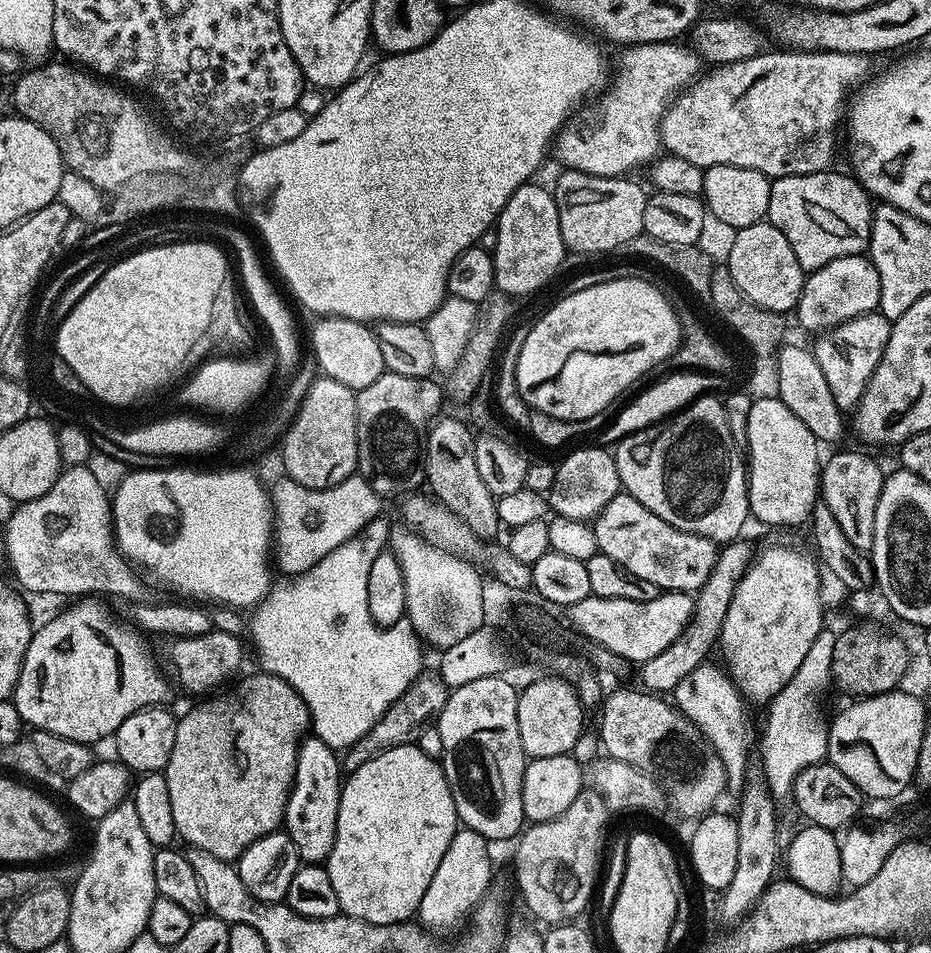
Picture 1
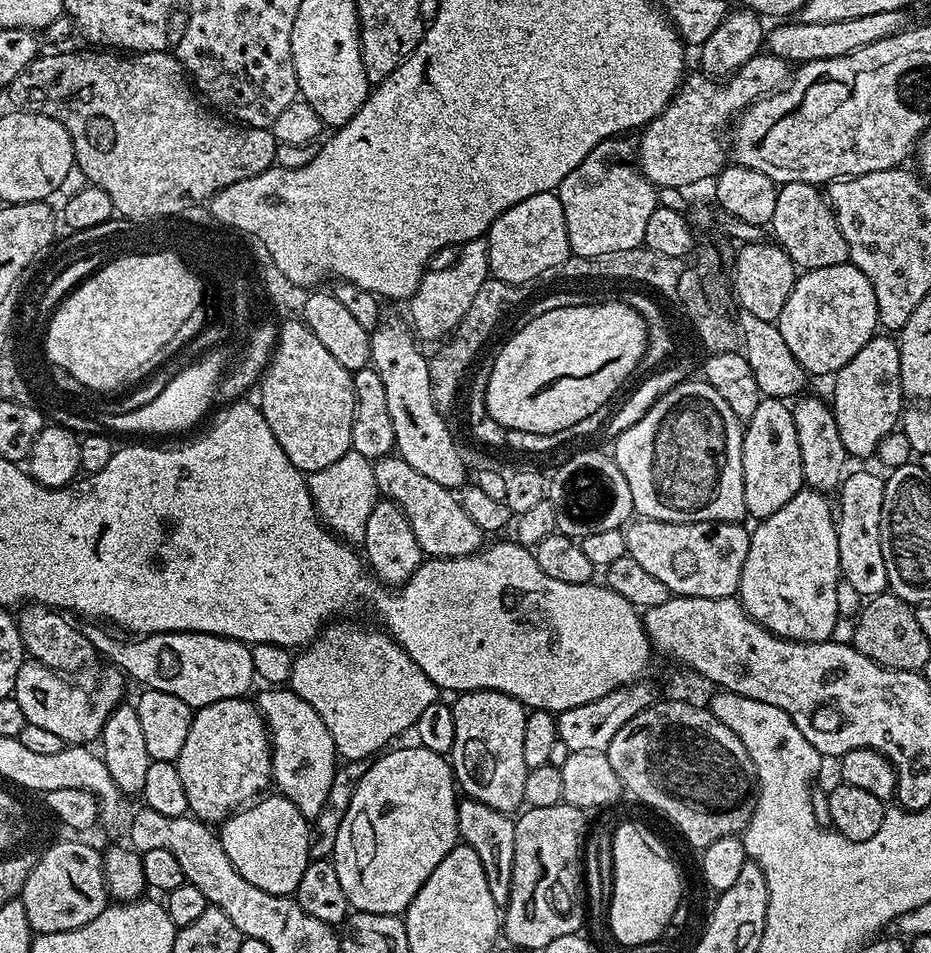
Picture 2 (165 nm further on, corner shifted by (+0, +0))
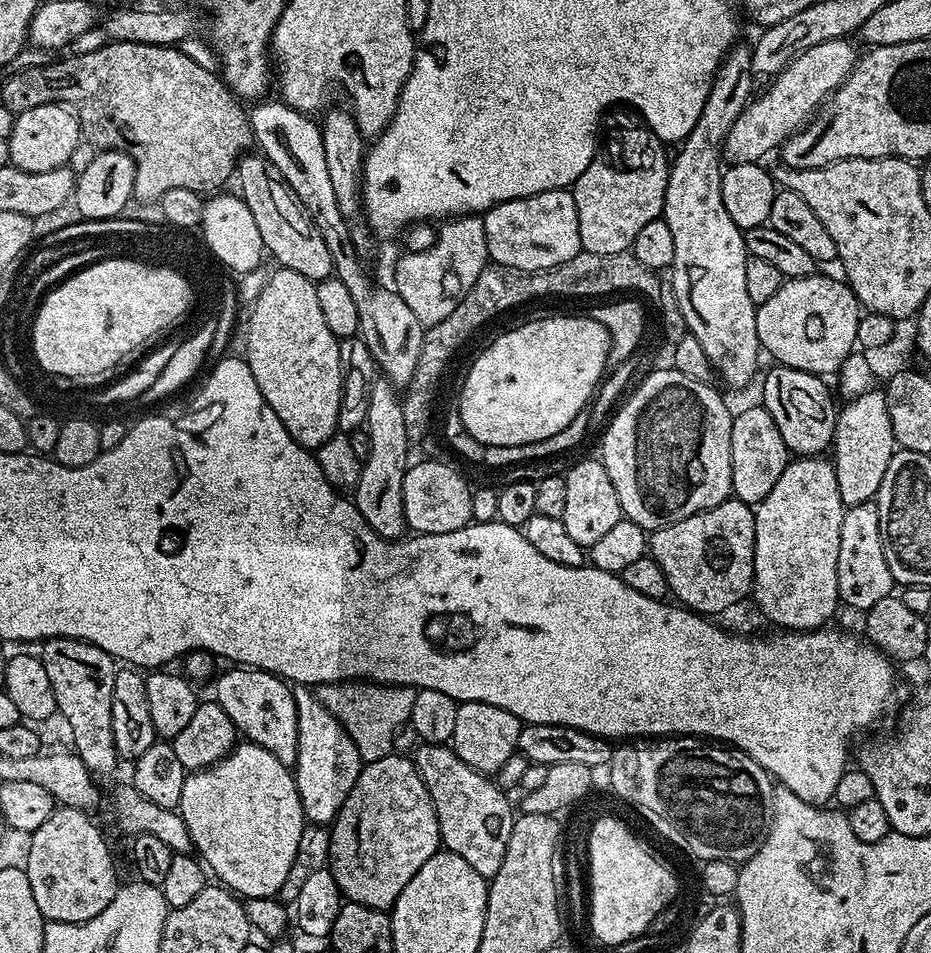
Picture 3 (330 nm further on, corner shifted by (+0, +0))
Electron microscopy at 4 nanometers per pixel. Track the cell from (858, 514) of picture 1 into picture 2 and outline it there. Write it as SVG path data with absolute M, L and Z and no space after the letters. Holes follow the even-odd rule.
M852 472L845 475L839 489L840 508L838 504L838 519L836 520L836 533L838 534L838 558L840 559L840 575L843 583L848 584L863 598L883 596L889 591L886 578L886 566L882 562L882 494L884 493L885 477L876 472Z

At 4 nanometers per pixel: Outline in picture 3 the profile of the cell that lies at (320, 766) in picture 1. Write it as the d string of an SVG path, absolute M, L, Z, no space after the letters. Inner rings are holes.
M247 666L229 667L229 672L224 672L215 677L216 696L214 702L219 706L221 713L226 717L233 729L237 733L244 732L245 741L262 746L262 750L270 750L278 762L292 766L295 765L298 754L298 710L295 708L295 698L293 689L279 676L274 676L270 672L262 672L259 668L249 668Z

